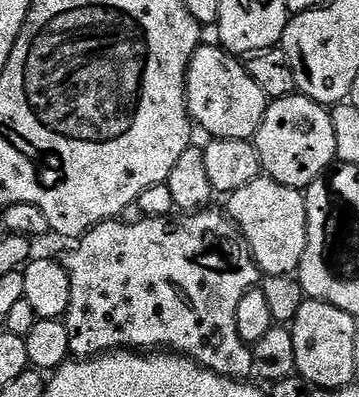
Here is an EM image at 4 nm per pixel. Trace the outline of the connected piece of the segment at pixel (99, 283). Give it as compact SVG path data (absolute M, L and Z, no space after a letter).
M211 207L201 213L187 213L185 215L171 215L169 217L142 217L138 221L126 222L126 219L101 221L97 227L77 238L74 250L64 257L64 264L68 277L72 283L72 299L68 303L68 311L64 318L68 327L68 347L71 354L78 359L100 357L104 353L113 353L120 349L131 351L169 351L188 357L204 369L210 369L222 377L246 379L254 373L254 350L240 339L240 331L236 327L236 307L240 299L249 289L255 288L260 281L260 270L250 253L244 235L237 225L230 220L225 212L217 213L217 208Z

